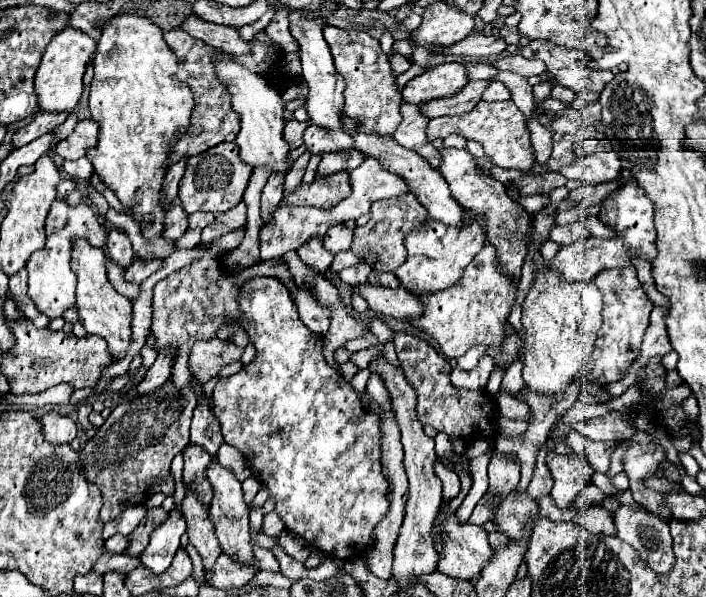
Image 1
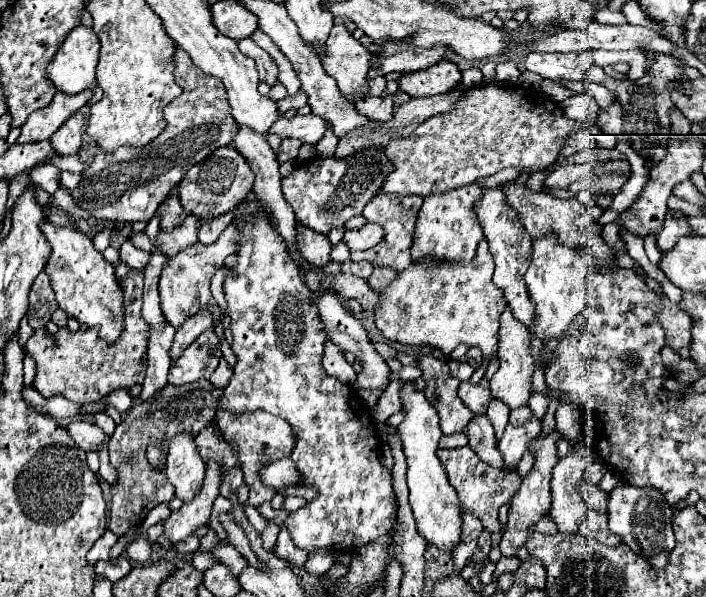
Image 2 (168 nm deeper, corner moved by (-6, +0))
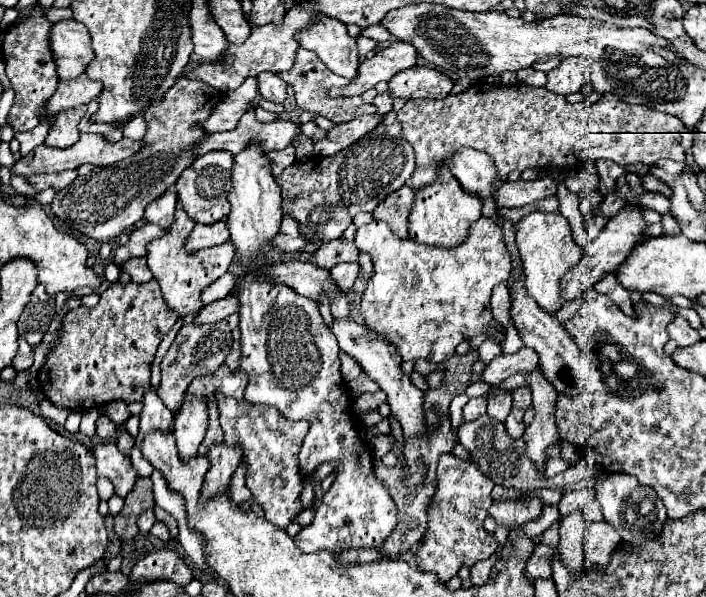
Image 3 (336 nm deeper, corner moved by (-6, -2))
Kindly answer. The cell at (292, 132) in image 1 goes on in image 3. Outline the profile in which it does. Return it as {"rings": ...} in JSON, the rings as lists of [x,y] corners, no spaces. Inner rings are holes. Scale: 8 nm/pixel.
{"rings":[[[288,145],[288,149],[280,149],[280,151],[272,151],[272,153],[266,153],[268,159],[276,165],[274,167],[274,177],[280,177],[280,173],[292,165],[296,161],[296,155],[294,155],[294,147]]]}

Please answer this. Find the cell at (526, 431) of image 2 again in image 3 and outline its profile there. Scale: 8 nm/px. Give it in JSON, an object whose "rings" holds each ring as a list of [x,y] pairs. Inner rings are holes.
{"rings":[[[512,407],[508,419],[504,421],[504,425],[506,425],[506,429],[508,429],[508,433],[510,433],[512,437],[522,437],[522,433],[524,433],[522,417],[524,417],[524,411],[518,409],[518,407]]]}

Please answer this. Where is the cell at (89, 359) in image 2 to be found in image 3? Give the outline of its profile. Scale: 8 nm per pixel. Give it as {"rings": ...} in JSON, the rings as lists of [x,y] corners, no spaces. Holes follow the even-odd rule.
{"rings":[[[152,279],[148,285],[136,285],[136,283],[128,283],[124,287],[120,287],[118,283],[110,285],[106,291],[102,291],[100,303],[96,307],[92,309],[78,307],[64,315],[60,329],[60,343],[54,351],[50,351],[46,365],[44,369],[40,369],[38,375],[40,389],[44,391],[46,399],[50,399],[54,405],[78,413],[118,399],[126,403],[142,401],[144,393],[150,387],[150,363],[154,359],[154,353],[162,337],[176,323],[176,319],[178,317],[174,317],[174,311],[166,307],[156,279]]]}

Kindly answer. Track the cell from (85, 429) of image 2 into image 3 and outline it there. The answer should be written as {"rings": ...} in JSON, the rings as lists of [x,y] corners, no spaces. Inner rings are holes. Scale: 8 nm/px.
{"rings":[[[112,441],[98,443],[96,447],[92,447],[92,451],[96,457],[98,475],[112,481],[118,497],[126,497],[134,489],[134,483],[138,479],[130,457],[126,457]]]}

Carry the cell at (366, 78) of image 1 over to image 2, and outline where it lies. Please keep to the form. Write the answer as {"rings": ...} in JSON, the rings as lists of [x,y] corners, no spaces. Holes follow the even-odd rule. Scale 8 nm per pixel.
{"rings":[[[344,25],[332,27],[330,37],[328,37],[328,55],[324,57],[322,65],[324,65],[326,73],[328,73],[332,79],[336,79],[338,89],[340,89],[340,93],[342,93],[346,99],[350,99],[350,97],[354,97],[354,95],[356,95],[358,99],[366,99],[366,97],[370,95],[370,85],[368,85],[370,79],[368,79],[368,73],[370,73],[374,61],[376,61],[376,55],[370,53],[358,39],[354,39],[352,33],[348,33],[348,31],[344,29]]]}

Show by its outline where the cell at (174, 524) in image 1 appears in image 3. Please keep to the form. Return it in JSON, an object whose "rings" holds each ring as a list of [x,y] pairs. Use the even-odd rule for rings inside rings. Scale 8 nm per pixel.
{"rings":[[[216,443],[210,447],[208,451],[210,457],[210,471],[208,477],[204,481],[204,489],[202,489],[202,501],[206,501],[208,497],[220,493],[220,489],[226,489],[230,483],[232,473],[236,471],[236,467],[240,465],[242,459],[242,447],[234,445],[228,447],[226,443]]]}

